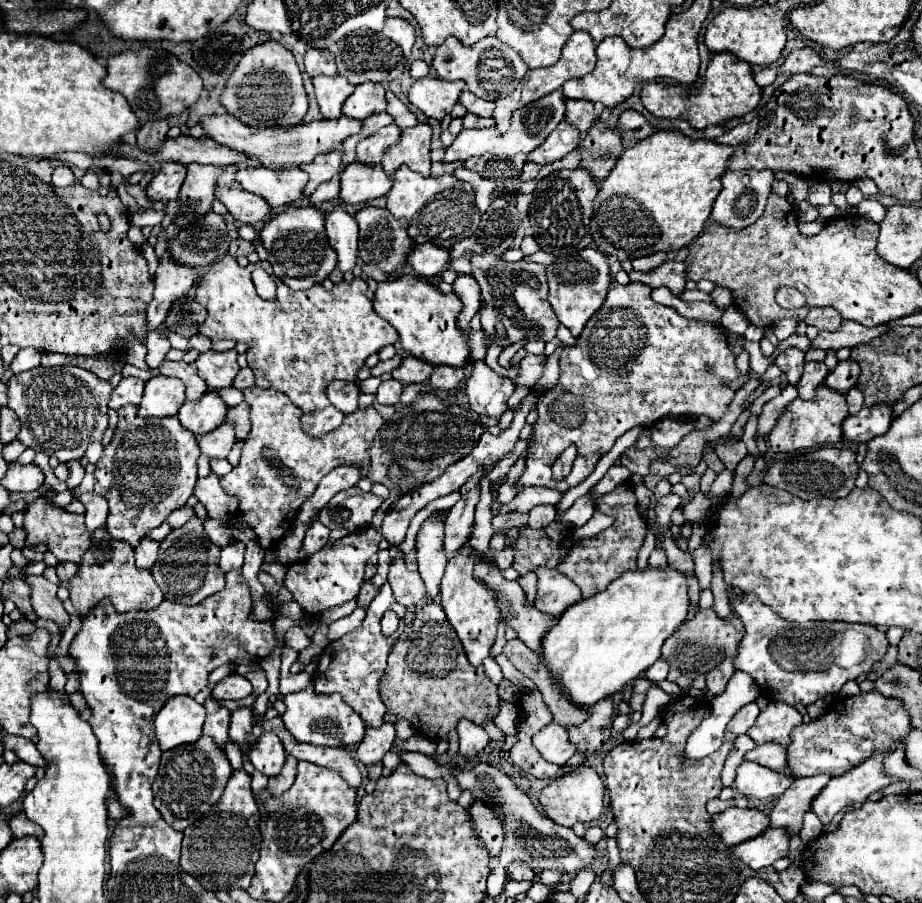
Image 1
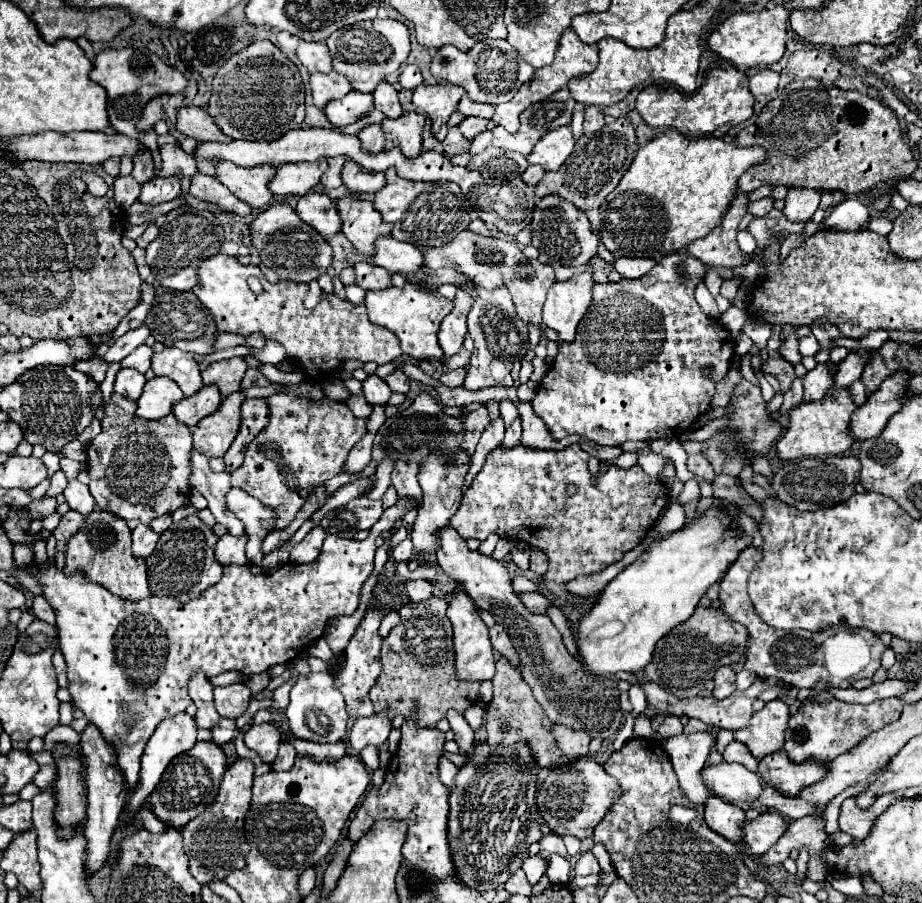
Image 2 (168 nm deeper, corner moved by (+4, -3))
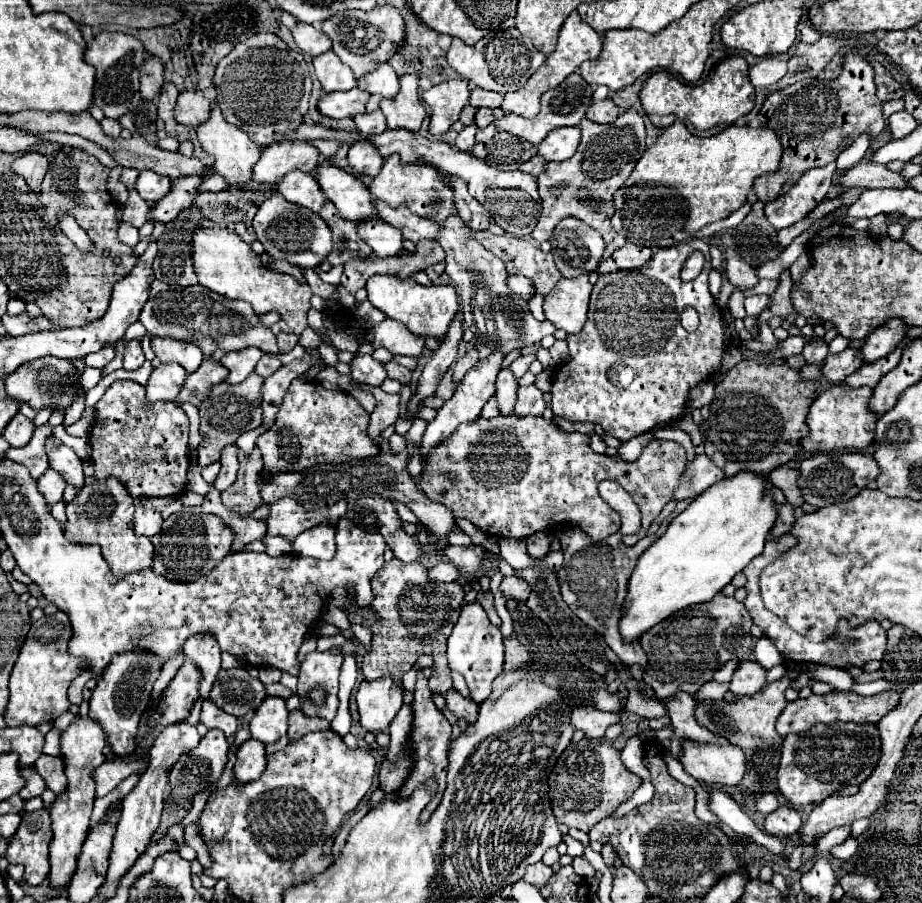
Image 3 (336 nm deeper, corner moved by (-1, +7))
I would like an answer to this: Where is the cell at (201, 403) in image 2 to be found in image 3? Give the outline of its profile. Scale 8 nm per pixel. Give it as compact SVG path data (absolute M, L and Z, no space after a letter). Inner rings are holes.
M206 358L196 372L188 374L188 378L186 378L186 382L184 382L176 400L180 404L190 402L194 406L200 406L200 402L210 394L212 386L224 382L226 376L228 376L228 370L220 362L214 362L214 360Z

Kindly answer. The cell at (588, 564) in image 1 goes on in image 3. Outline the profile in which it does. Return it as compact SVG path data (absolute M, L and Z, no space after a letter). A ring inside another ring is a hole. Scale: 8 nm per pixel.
M496 416L490 420L476 418L474 422L462 424L454 438L446 438L442 446L436 446L426 456L426 468L422 472L422 490L430 500L444 504L458 518L470 520L488 536L504 536L504 538L528 538L536 532L552 532L556 526L578 526L592 540L604 540L610 534L620 530L620 514L614 512L598 494L598 484L602 480L618 482L628 494L632 494L634 502L642 512L642 528L634 536L624 536L622 542L626 546L634 546L640 538L648 534L650 524L660 516L666 502L672 498L682 472L686 470L686 452L680 444L672 440L652 440L642 456L634 462L624 462L618 456L596 454L590 448L590 438L580 432L564 432L552 420L544 420L542 416L518 418L518 416ZM448 476L454 476L458 482L450 484Z

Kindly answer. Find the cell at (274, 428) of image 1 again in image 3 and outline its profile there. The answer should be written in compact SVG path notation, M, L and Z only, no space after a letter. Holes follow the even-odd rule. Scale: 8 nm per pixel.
M296 378L280 404L276 422L256 440L264 462L262 474L268 478L278 472L302 472L316 462L340 464L372 458L380 452L380 448L376 442L366 438L366 422L368 412L350 394L326 390L318 382Z

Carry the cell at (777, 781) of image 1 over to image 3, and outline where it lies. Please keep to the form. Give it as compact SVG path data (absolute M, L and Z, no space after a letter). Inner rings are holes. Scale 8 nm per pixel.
M682 742L682 764L688 774L706 784L720 786L740 786L748 772L744 752L734 746L718 744L698 744Z

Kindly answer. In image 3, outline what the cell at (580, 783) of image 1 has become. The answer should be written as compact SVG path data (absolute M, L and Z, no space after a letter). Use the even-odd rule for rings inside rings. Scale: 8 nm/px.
M586 736L580 742L572 742L562 752L548 778L556 820L582 832L590 832L602 818L614 814L614 810L626 802L640 784L642 780L624 768L620 752L610 742L590 740Z

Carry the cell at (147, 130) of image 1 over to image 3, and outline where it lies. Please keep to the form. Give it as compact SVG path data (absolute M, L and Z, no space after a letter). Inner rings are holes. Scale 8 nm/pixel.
M148 56L140 74L140 94L144 100L156 100L164 86L164 66L158 58Z

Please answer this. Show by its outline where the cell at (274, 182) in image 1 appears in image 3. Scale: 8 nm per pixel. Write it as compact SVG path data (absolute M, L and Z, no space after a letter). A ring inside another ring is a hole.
M212 106L210 120L208 120L206 124L198 126L196 132L198 132L198 140L200 140L202 148L204 148L204 150L212 156L212 160L214 160L214 164L212 164L214 172L218 172L220 176L224 176L226 182L228 182L230 186L236 186L236 188L244 188L244 186L248 186L248 184L252 182L252 168L254 168L254 164L258 162L258 158L260 158L262 148L260 148L256 142L252 142L240 128L230 126L230 124L222 118L218 106ZM230 140L236 140L236 142L230 146Z

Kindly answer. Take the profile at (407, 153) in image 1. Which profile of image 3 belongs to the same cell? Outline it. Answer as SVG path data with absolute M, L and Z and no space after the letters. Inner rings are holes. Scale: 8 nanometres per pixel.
M406 74L400 76L400 92L396 98L384 98L380 104L388 120L388 128L406 128L418 134L422 120L426 116L420 92L418 92L418 76Z

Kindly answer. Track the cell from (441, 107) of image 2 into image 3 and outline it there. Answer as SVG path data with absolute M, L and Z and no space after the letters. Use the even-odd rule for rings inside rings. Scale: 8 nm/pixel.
M448 80L422 92L424 102L432 110L430 134L440 136L450 130L450 126L458 120L460 110L468 104L468 96L470 90L466 80Z

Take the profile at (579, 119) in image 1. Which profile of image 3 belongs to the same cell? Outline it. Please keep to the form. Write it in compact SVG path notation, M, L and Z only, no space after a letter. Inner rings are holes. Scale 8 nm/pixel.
M610 98L594 102L586 112L586 118L598 124L610 124L616 120L616 116L618 116L618 106Z

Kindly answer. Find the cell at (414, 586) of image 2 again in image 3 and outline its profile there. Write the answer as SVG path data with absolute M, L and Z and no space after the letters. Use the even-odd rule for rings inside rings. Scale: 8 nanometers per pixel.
M440 562L440 564L436 564L434 568L428 570L428 576L430 576L432 580L436 580L436 582L456 582L456 580L460 580L460 572L458 572L456 566L450 564L450 562Z

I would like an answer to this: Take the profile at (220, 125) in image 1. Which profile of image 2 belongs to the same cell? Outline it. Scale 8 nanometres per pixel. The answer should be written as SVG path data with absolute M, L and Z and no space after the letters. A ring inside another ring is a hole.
M191 106L191 108L181 108L177 112L177 122L175 128L189 138L203 140L203 142L229 142L231 138L225 136L213 118L207 114L207 110Z

